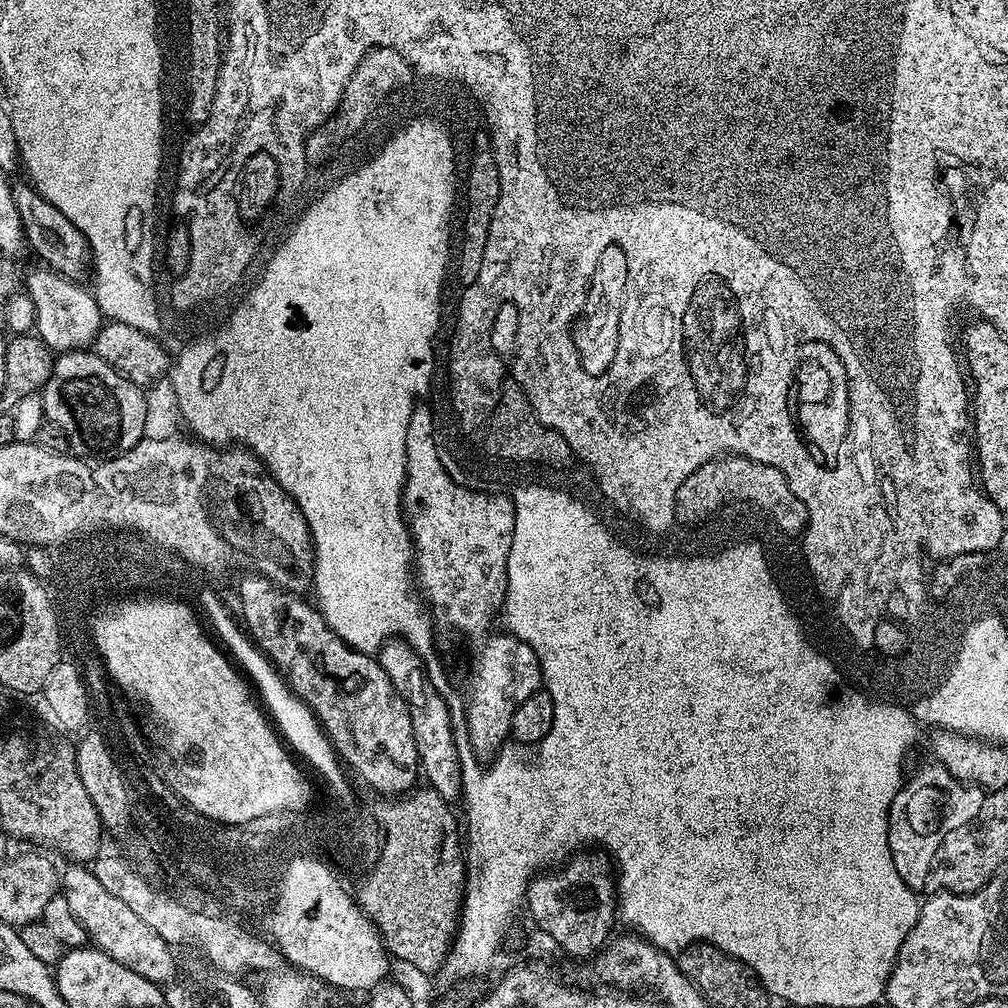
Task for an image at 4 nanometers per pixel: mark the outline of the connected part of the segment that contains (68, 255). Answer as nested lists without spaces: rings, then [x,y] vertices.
[[[24,178],[12,184],[14,206],[22,218],[22,230],[27,247],[33,248],[40,255],[41,265],[47,266],[66,279],[83,281],[83,276],[87,272],[89,275],[92,262],[92,249],[88,246],[88,240],[82,234],[82,230],[78,230],[78,226],[70,222],[66,214],[62,214],[59,203],[52,201],[51,204],[40,192],[43,191],[37,190]]]

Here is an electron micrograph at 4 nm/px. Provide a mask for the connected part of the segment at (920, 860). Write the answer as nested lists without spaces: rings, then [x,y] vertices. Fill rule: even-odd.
[[[931,762],[925,768],[909,775],[901,784],[888,815],[888,841],[894,858],[894,870],[898,870],[902,882],[914,890],[928,888],[932,874],[932,859],[947,832],[954,826],[964,827],[982,806],[985,789],[969,787],[964,781],[954,778],[939,762]]]

